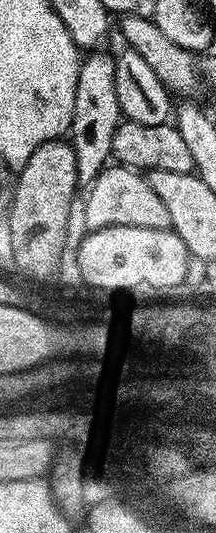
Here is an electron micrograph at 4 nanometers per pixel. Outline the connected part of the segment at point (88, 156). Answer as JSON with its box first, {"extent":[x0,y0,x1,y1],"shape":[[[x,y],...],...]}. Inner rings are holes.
{"extent":[69,51,123,187],"shape":[[[94,51],[78,67],[76,103],[69,128],[70,144],[77,161],[78,184],[88,187],[98,177],[113,154],[115,131],[123,120],[120,103],[116,99],[116,75],[113,56]]]}

